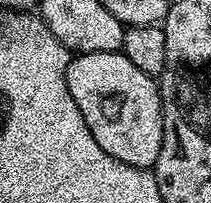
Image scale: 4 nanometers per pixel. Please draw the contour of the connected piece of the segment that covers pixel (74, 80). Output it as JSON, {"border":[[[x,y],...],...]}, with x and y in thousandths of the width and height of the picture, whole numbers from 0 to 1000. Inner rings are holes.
{"border":[[[578,251],[379,256],[341,291],[318,335],[318,419],[327,424],[327,463],[346,463],[346,502],[365,502],[365,542],[384,542],[384,562],[403,581],[403,621],[422,621],[441,680],[460,680],[460,719],[479,719],[479,739],[498,739],[498,759],[536,759],[536,778],[555,778],[555,798],[592,798],[611,818],[701,837],[730,833],[744,759],[763,759],[763,700],[773,695],[773,507],[754,478],[754,419],[739,379],[687,365],[687,345],[649,345],[649,325],[630,325],[630,305],[611,305],[611,286],[583,271]]]}

